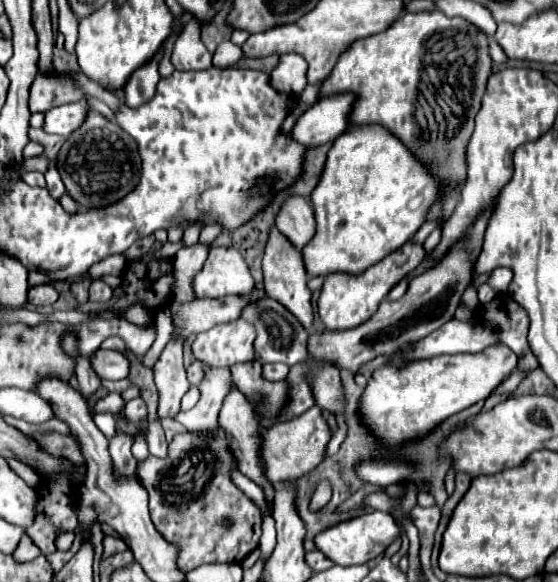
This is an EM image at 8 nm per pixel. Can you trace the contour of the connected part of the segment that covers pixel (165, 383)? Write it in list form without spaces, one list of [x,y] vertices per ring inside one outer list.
[[[170,340],[154,366],[154,382],[160,394],[158,414],[176,416],[180,400],[188,390],[186,368],[182,364],[182,340]]]

